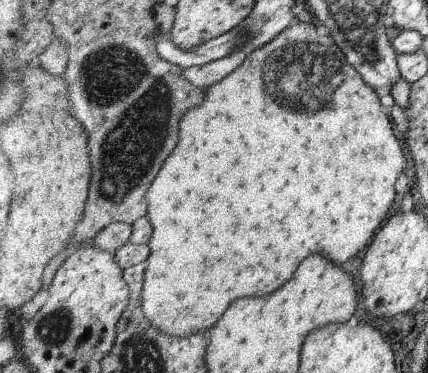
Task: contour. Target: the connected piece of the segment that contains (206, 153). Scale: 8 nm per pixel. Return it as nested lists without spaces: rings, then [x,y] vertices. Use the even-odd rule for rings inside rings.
[[[300,22],[288,27],[266,45],[250,50],[236,72],[208,88],[206,104],[185,114],[181,125],[182,142],[176,148],[176,154],[168,158],[168,166],[163,166],[160,171],[160,178],[155,180],[156,186],[152,185],[148,193],[148,216],[156,224],[156,234],[150,242],[153,253],[148,260],[143,310],[153,324],[166,334],[185,339],[196,332],[214,328],[230,310],[232,302],[236,302],[236,298],[272,294],[292,278],[298,264],[310,254],[328,254],[328,258],[332,258],[336,264],[354,259],[373,240],[376,228],[388,218],[388,212],[396,198],[394,184],[406,164],[411,162],[406,162],[402,146],[394,136],[390,118],[382,112],[376,92],[347,61],[346,55],[332,36],[318,36],[316,23],[311,23]]]

